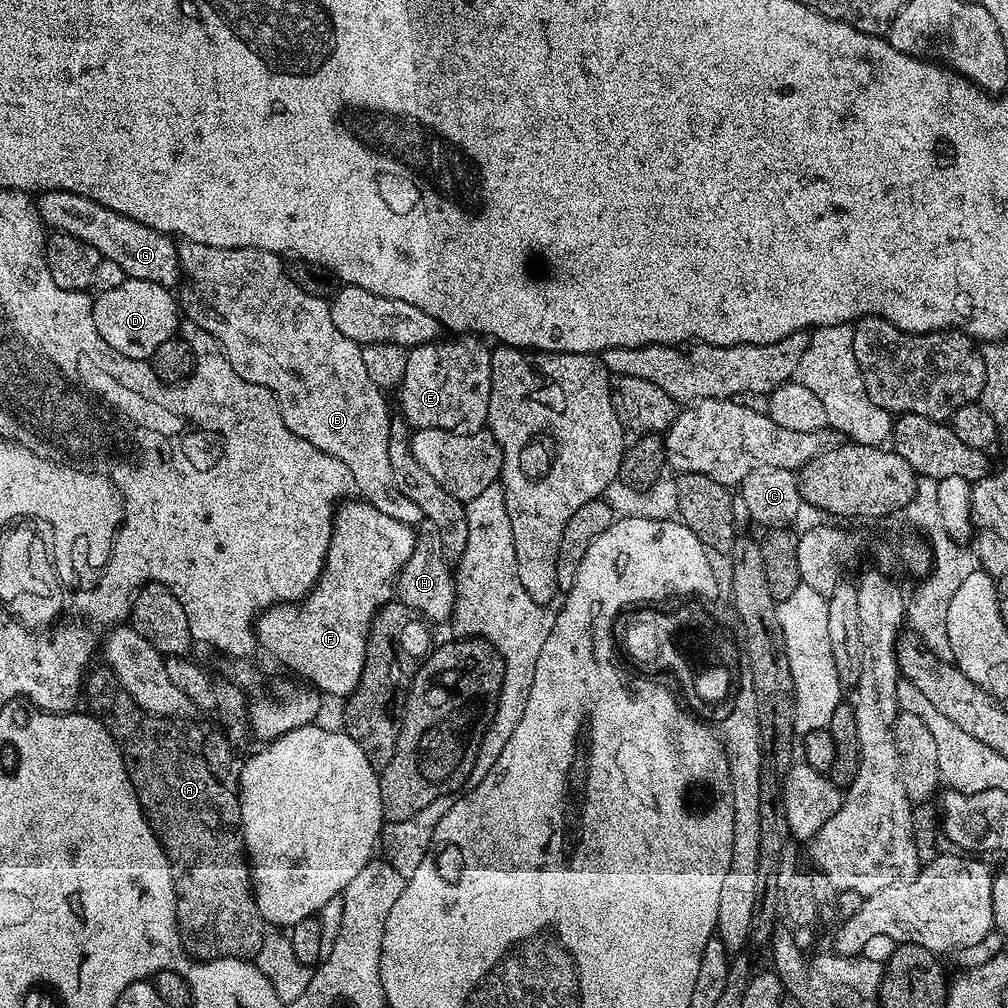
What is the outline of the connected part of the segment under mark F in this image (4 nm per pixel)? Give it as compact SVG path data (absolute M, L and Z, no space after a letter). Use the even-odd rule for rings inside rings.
M363 498L352 499L345 499L336 509L332 522L332 541L316 585L299 603L273 604L264 609L254 625L259 647L265 648L278 663L285 664L290 671L297 672L301 681L307 682L325 697L347 698L360 685L372 620L376 617L377 610L393 599L396 577L416 548L417 533L413 525L403 524L382 514L381 510Z

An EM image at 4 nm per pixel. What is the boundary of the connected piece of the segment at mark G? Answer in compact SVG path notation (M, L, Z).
M73 192L39 193L38 216L52 232L65 232L74 238L82 238L82 242L90 242L103 259L118 262L129 280L154 282L169 290L181 283L177 241L164 232L142 226L142 222L134 222L134 218L126 218L112 208Z

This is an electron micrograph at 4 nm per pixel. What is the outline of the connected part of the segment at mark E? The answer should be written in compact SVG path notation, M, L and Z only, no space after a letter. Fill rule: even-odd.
M476 334L432 340L411 349L406 374L398 389L400 412L409 429L437 428L447 432L478 432L488 423L492 389L492 354Z

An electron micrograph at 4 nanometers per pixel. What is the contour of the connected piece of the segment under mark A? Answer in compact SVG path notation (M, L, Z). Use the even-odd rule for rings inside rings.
M99 666L92 673L87 673L86 679L82 685L83 703L88 703L87 711L96 719L102 722L102 726L106 726L106 730L110 730L110 734L114 738L114 742L120 747L120 753L124 759L124 765L128 771L128 783L136 787L136 796L140 799L140 805L144 811L144 816L148 820L148 825L154 830L154 834L158 838L158 842L164 847L164 853L168 855L168 865L172 868L172 877L174 878L174 890L176 891L176 921L180 927L180 940L184 944L184 950L189 956L197 961L217 960L218 958L234 958L235 960L252 960L262 949L264 937L266 935L266 925L262 914L256 905L256 895L252 893L252 873L250 871L250 860L246 855L244 846L244 833L240 823L240 797L235 791L228 789L229 785L214 778L214 774L210 774L210 766L206 766L206 758L202 758L202 732L196 729L192 722L184 718L173 718L170 716L155 716L146 710L142 710L142 706L138 706L138 702L134 702L134 698L130 698L130 694L126 694L126 690L118 682L118 678L107 666Z

